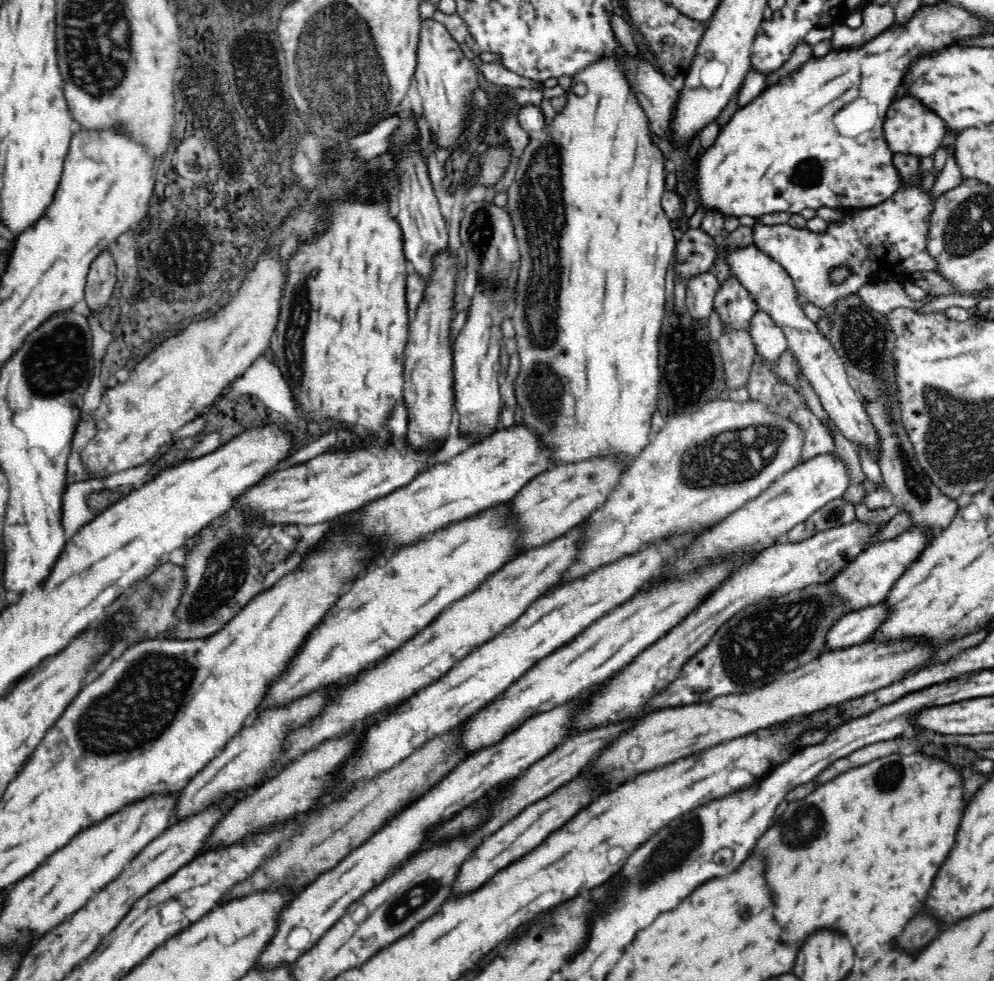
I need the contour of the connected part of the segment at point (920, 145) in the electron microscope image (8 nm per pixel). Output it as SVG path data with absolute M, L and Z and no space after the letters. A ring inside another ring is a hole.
M910 95L903 96L889 106L883 122L882 132L886 145L890 147L892 154L906 154L918 157L918 159L932 157L940 148L947 130L946 123L938 117L934 111L914 99Z

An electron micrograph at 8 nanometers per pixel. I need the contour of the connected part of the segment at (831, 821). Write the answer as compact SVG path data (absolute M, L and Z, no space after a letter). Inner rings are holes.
M890 754L886 758L874 760L866 766L860 766L860 768L854 768L854 770L848 770L848 772L836 776L832 782L822 784L818 790L814 790L814 794L808 794L800 802L788 803L784 816L780 816L780 820L774 822L766 830L766 834L756 842L756 848L754 848L754 850L762 852L764 862L766 862L766 884L770 886L770 890L774 894L774 902L776 902L776 914L774 916L778 918L778 924L786 932L782 936L782 940L788 942L788 944L794 944L796 950L800 950L802 942L810 934L814 934L814 930L838 930L848 938L848 942L854 946L856 954L862 958L870 948L880 946L886 940L892 940L896 932L900 934L900 930L904 930L908 920L914 918L920 912L920 908L922 908L922 904L928 896L928 888L932 886L932 880L934 880L938 868L948 858L948 854L954 846L954 838L956 838L960 818L962 818L962 812L964 812L964 794L962 794L964 788L962 788L962 784L964 784L964 780L962 780L960 772L954 770L952 764L948 764L940 758L928 758L924 754L912 754L912 756Z

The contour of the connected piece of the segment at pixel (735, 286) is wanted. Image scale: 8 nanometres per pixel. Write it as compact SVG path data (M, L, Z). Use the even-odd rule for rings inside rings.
M731 269L715 293L713 310L718 314L722 334L732 331L750 333L752 317L758 311L763 311L750 295L750 291L733 275Z

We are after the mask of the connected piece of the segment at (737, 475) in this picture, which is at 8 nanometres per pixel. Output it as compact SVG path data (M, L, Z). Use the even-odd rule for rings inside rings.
M716 398L694 413L681 413L667 418L654 440L622 473L606 502L592 510L579 526L581 531L576 540L576 560L564 568L560 580L552 584L542 596L626 555L633 555L652 543L702 532L714 526L734 510L760 496L781 475L798 465L802 444L804 435L796 423L774 415L764 403L750 399L742 403Z

